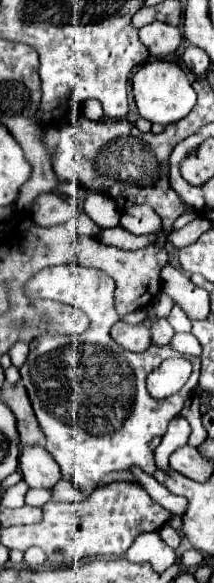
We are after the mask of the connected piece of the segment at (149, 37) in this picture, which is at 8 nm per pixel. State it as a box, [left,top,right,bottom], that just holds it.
[139,23,181,57]

